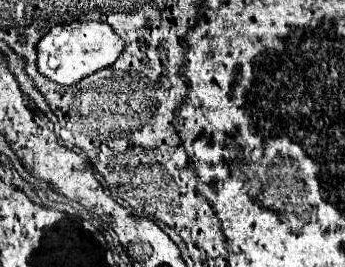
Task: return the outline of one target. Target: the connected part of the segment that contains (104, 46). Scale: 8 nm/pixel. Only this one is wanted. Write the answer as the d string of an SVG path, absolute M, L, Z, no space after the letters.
M74 21L68 25L56 25L36 45L38 71L60 85L72 85L92 75L94 71L114 65L116 59L124 53L124 49L126 43L118 37L118 33L108 23Z

